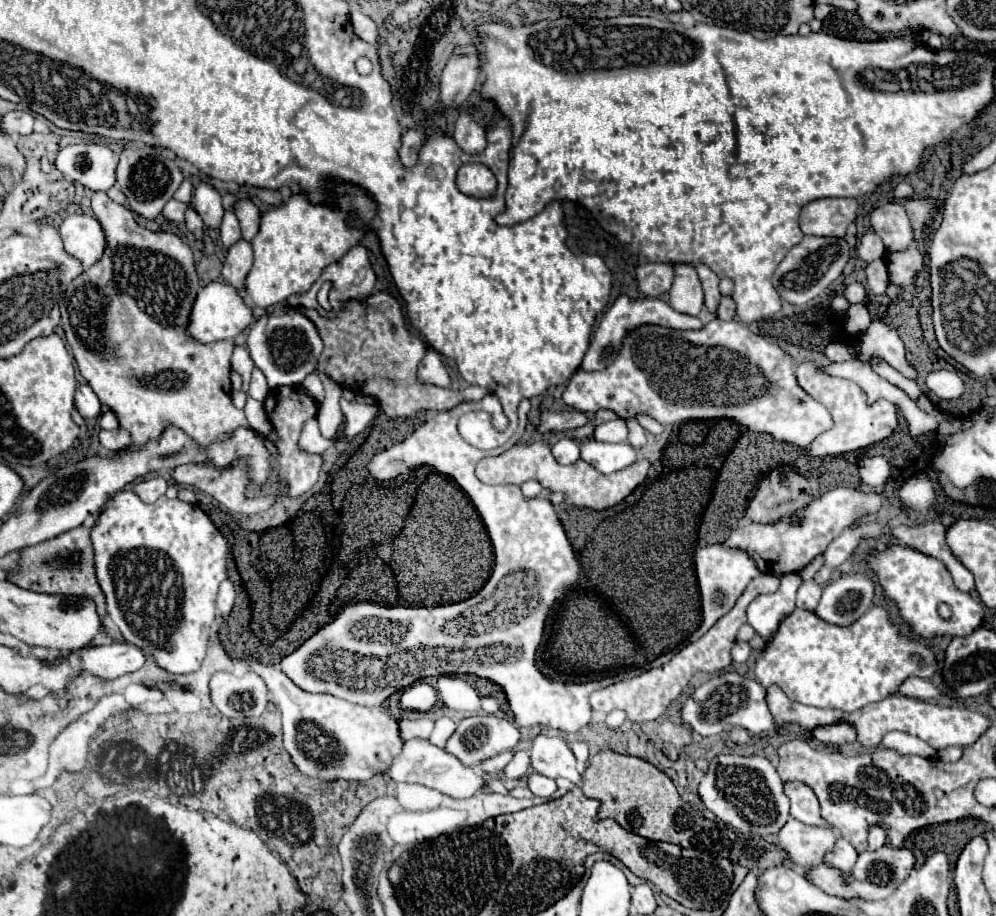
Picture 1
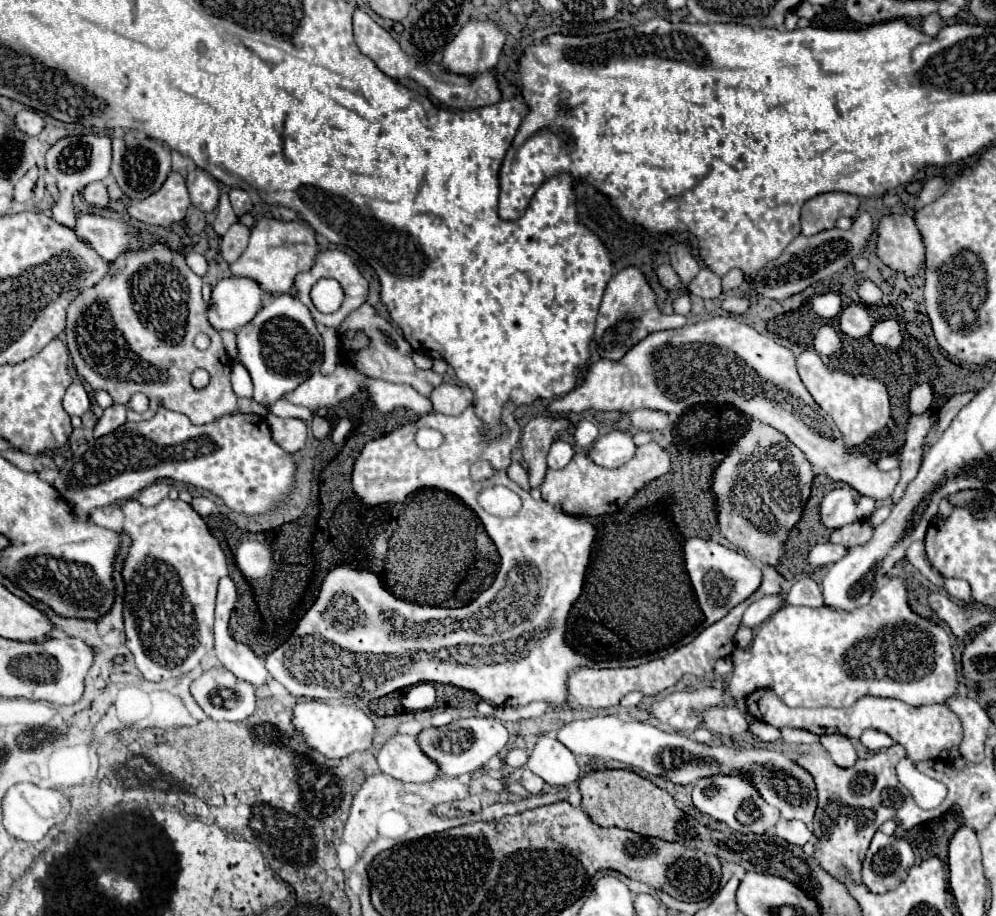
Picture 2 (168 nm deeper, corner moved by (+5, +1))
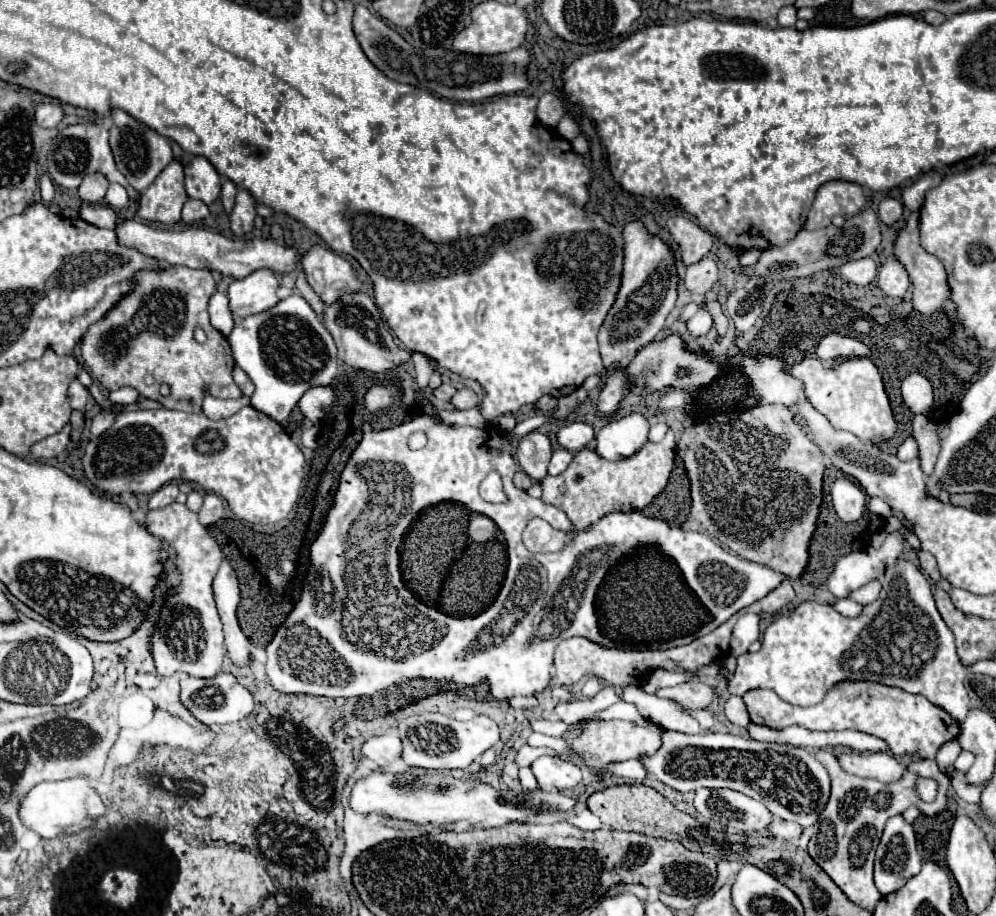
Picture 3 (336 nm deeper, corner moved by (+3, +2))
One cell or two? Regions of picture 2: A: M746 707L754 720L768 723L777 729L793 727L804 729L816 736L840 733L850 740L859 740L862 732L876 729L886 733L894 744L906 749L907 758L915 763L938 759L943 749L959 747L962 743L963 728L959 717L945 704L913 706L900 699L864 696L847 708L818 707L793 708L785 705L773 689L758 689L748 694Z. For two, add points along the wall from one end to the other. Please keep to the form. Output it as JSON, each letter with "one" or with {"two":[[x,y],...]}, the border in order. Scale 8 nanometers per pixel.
{"A":"one"}

